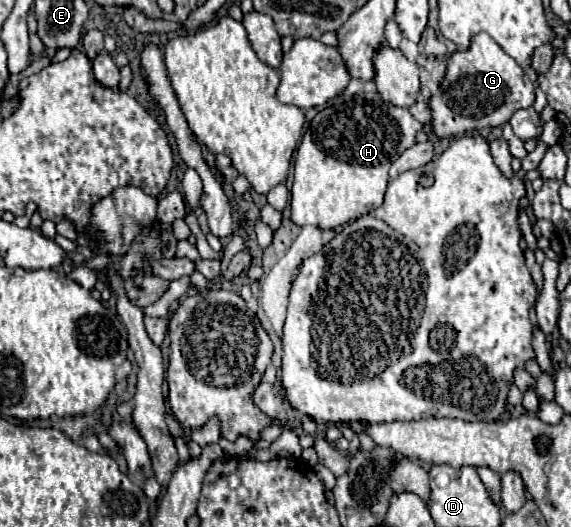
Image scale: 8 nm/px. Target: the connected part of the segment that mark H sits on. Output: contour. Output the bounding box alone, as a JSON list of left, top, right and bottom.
[290,96,424,228]

